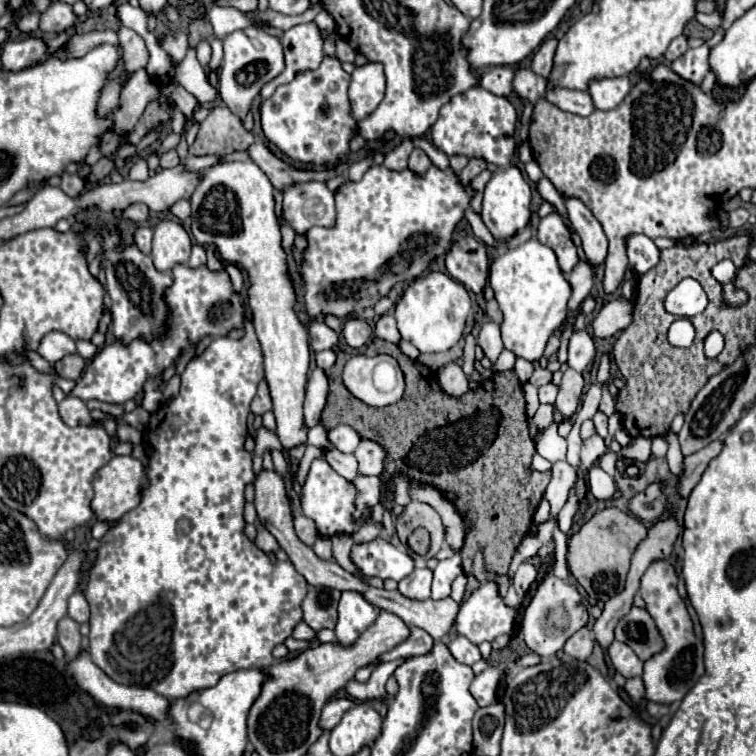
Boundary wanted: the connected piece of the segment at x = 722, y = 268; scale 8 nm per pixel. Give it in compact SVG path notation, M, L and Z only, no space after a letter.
M724 259L724 261L720 261L718 265L712 267L712 277L720 285L730 285L732 279L734 279L734 273L736 273L736 265L730 259Z

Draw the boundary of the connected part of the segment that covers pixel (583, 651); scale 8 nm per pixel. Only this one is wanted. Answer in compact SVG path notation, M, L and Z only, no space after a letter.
M582 627L564 645L564 653L578 661L586 661L592 655L592 649L594 649L594 639L592 639L592 631L588 627Z

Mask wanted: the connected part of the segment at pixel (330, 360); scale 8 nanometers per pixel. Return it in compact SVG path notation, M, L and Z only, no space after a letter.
M328 349L328 351L316 353L316 365L318 365L320 369L330 369L334 363L336 363L336 351Z

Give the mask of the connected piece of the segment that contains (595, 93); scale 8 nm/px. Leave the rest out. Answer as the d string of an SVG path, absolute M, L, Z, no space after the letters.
M620 77L620 79L602 79L596 83L590 83L588 93L592 95L598 109L610 111L610 109L616 109L626 99L630 89L632 89L630 79Z

